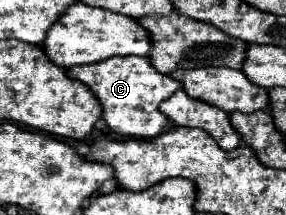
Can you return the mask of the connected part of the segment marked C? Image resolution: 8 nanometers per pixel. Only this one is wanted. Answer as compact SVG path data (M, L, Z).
M115 56L95 64L75 66L67 70L67 76L79 80L95 94L103 108L103 120L113 132L133 138L159 136L169 124L167 116L159 112L159 104L183 88L177 80L159 74L145 56Z

